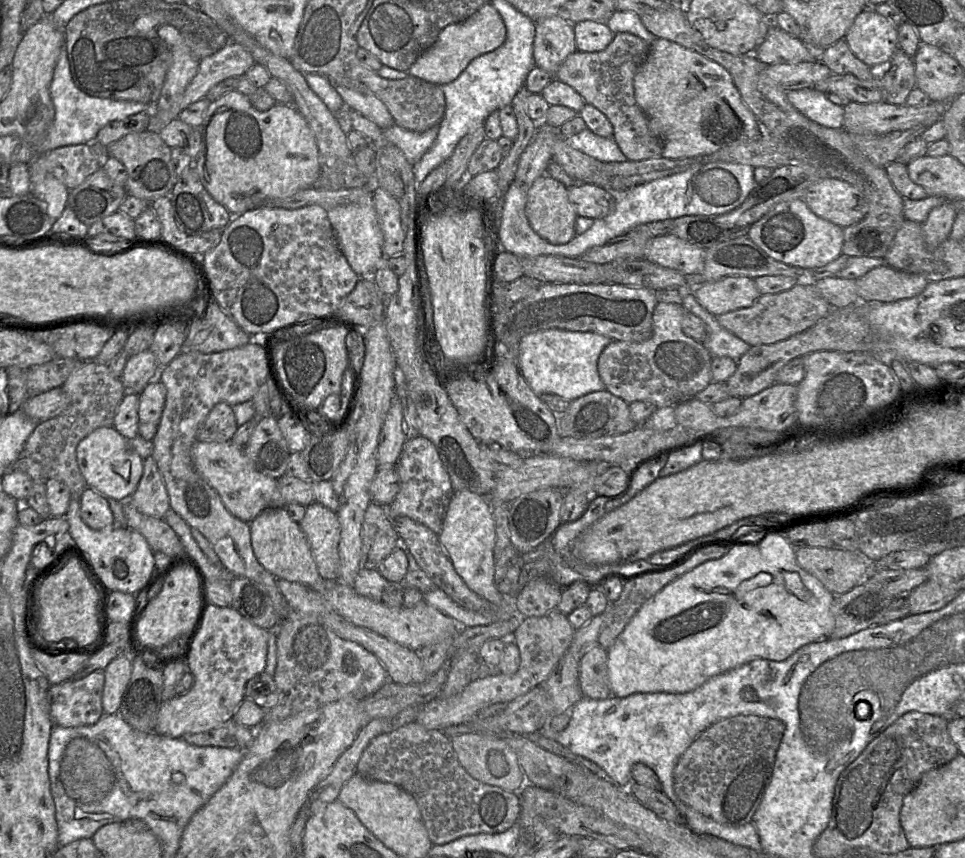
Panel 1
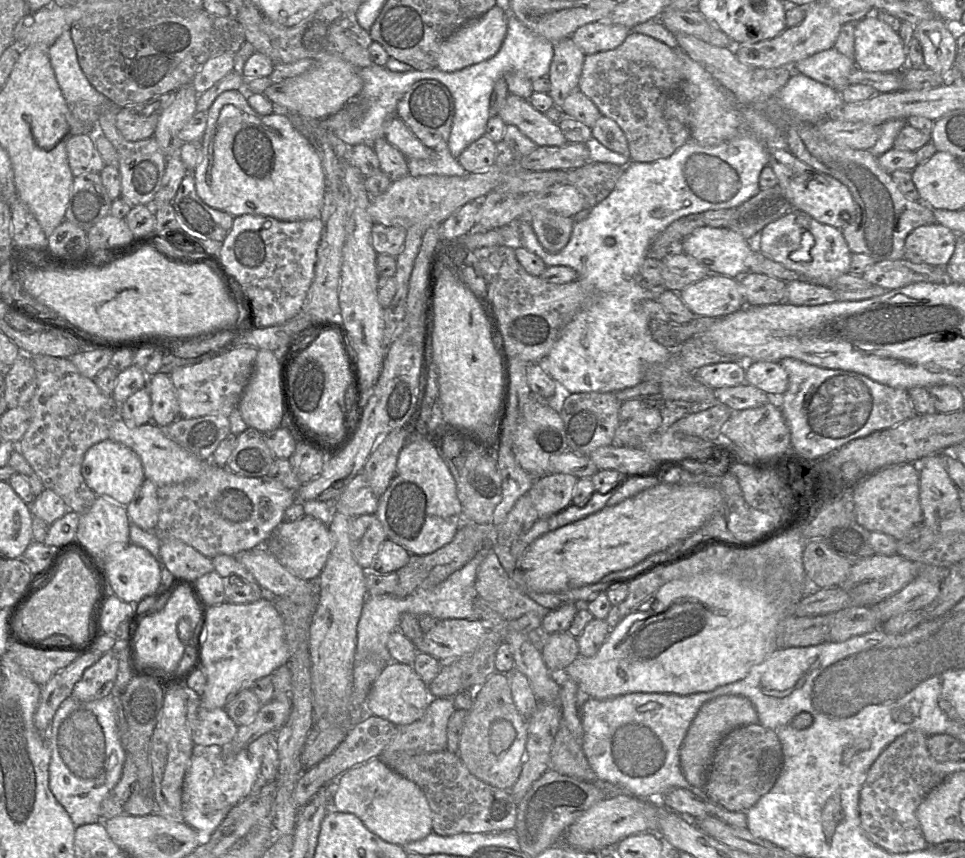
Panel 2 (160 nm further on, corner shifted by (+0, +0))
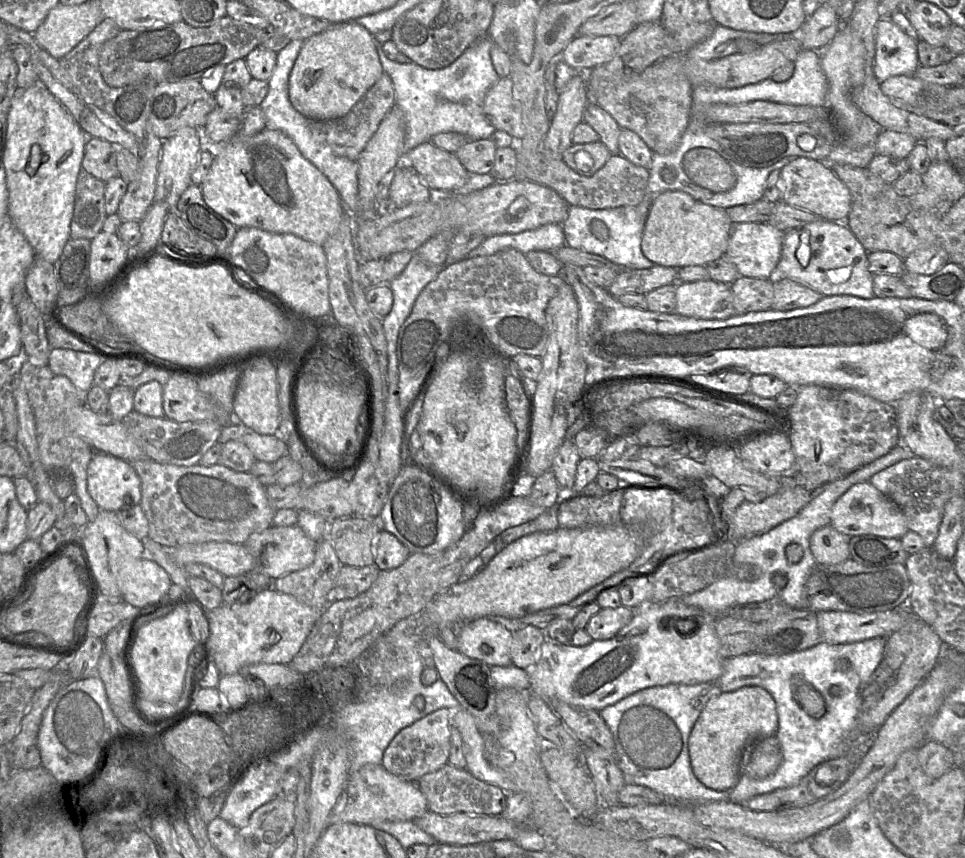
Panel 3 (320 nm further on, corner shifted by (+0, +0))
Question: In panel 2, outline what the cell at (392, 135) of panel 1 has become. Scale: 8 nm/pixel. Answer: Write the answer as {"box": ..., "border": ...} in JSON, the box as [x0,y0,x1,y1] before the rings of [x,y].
{"box":[407,147,467,177],"border":[[[448,147],[434,149],[434,151],[435,157],[430,160],[407,158],[408,175],[420,177],[427,175],[462,176],[467,174],[458,159],[452,156]]]}

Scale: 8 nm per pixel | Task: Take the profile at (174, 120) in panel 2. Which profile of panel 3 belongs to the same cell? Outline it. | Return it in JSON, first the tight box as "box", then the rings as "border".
{"box":[155,127,201,212],"border":[[[184,127],[175,135],[162,140],[155,202],[165,202],[176,212],[177,202],[191,184],[191,175],[201,152],[196,128]]]}

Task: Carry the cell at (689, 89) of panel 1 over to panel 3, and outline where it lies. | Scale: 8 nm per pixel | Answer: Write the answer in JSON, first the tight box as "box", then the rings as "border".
{"box":[779,157,852,221],"border":[[[795,157],[780,170],[779,190],[780,201],[823,220],[844,221],[851,210],[852,198],[848,188],[824,161]]]}

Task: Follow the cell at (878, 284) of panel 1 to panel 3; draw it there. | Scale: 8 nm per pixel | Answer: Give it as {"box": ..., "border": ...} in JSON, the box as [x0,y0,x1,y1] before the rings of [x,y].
{"box":[770,219,875,297],"border":[[[818,219],[784,232],[779,262],[770,276],[772,282],[787,278],[813,289],[822,296],[851,295],[875,297],[868,251],[844,225]]]}

